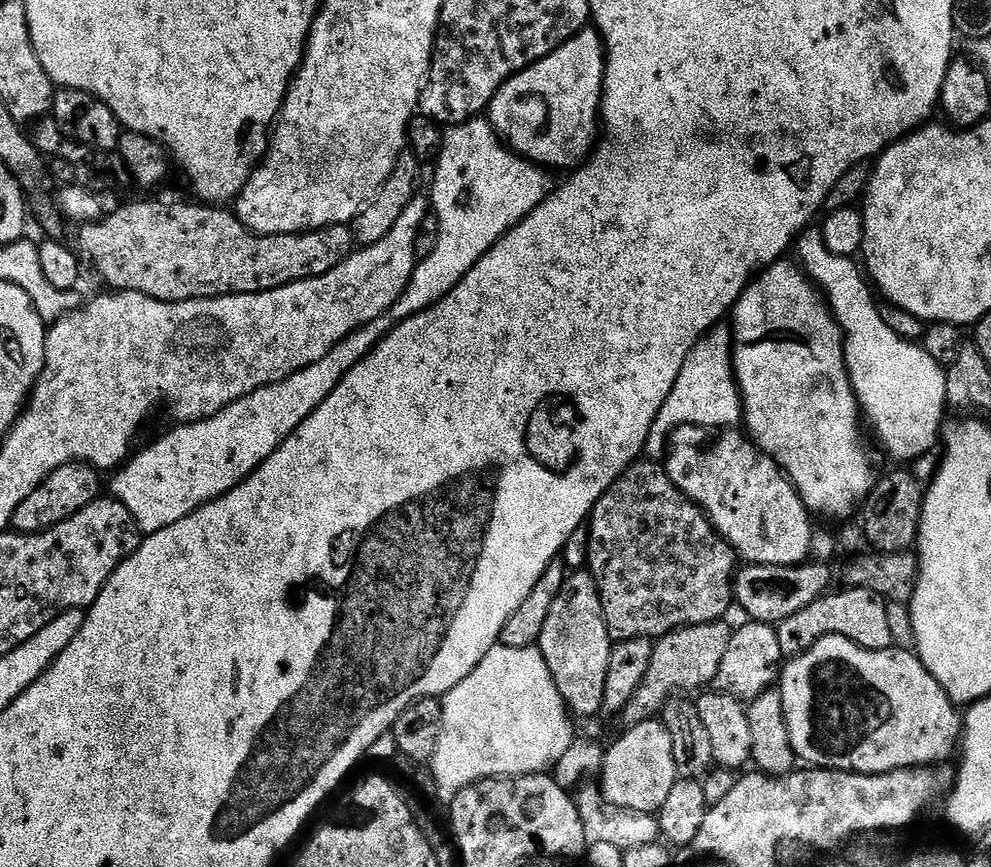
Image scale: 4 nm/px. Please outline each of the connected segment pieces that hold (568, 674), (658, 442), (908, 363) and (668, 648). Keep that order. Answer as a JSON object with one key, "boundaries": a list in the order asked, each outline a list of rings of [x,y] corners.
{"boundaries":[[[[587,570],[569,571],[562,582],[562,590],[558,590],[558,598],[554,598],[554,607],[546,617],[538,647],[550,668],[554,686],[558,686],[558,694],[562,694],[564,705],[573,717],[592,716],[601,711],[613,643],[606,630],[602,598],[594,578]]],[[[721,322],[700,339],[694,350],[690,350],[686,362],[682,362],[682,374],[678,374],[674,390],[670,390],[670,398],[662,402],[662,410],[658,410],[654,426],[650,426],[647,455],[652,458],[663,457],[668,447],[668,438],[679,424],[732,430],[741,420],[740,388],[736,384],[736,373],[732,371],[732,329],[727,323]]],[[[819,227],[805,228],[795,241],[794,252],[800,255],[800,267],[824,293],[832,315],[844,329],[848,377],[863,419],[872,423],[881,446],[894,459],[916,460],[926,455],[935,444],[937,447],[945,423],[948,402],[945,369],[940,368],[919,343],[898,338],[898,334],[882,322],[878,300],[866,279],[865,269],[853,257],[834,254],[830,246],[826,246]]],[[[715,620],[709,624],[675,628],[670,634],[659,637],[652,646],[650,670],[646,670],[634,698],[626,702],[624,711],[618,717],[619,723],[622,722],[624,728],[633,728],[659,717],[664,705],[677,694],[696,694],[707,689],[715,681],[718,666],[722,666],[722,657],[730,647],[733,629],[726,625],[724,620]]]]}

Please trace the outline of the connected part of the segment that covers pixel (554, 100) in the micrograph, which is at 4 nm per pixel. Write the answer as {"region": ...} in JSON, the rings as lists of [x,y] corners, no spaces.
{"region":[[[585,26],[576,36],[571,36],[546,58],[534,62],[517,76],[512,76],[494,94],[486,109],[487,119],[517,156],[539,164],[545,170],[552,168],[575,169],[591,157],[598,144],[598,129],[602,124],[602,101],[604,98],[604,62],[606,49],[604,38],[595,27]]]}

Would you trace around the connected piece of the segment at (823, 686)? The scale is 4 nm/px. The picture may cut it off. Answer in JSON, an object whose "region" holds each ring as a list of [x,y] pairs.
{"region":[[[824,636],[818,642],[814,642],[810,650],[806,650],[800,656],[791,657],[781,667],[778,690],[782,694],[782,706],[786,714],[786,726],[790,730],[792,749],[796,751],[797,757],[808,766],[832,768],[836,772],[857,772],[867,776],[886,774],[903,768],[927,768],[937,762],[951,761],[948,759],[952,755],[952,759],[957,755],[958,745],[962,740],[962,716],[957,705],[953,704],[946,690],[938,686],[938,682],[930,674],[930,670],[926,670],[926,666],[920,661],[915,651],[906,648],[893,646],[882,650],[869,650],[841,636]]]}

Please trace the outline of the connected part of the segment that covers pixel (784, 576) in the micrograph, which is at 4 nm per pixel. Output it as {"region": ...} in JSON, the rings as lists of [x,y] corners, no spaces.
{"region":[[[805,562],[794,566],[748,564],[741,567],[734,577],[734,600],[745,612],[749,621],[757,624],[780,624],[790,614],[798,614],[810,602],[825,595],[833,587],[831,563]]]}

